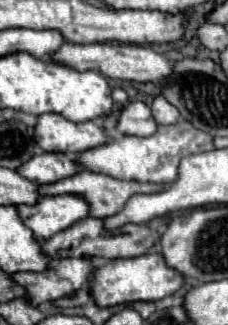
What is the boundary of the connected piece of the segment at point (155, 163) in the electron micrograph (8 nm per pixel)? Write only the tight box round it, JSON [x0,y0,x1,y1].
[76,120,212,184]

